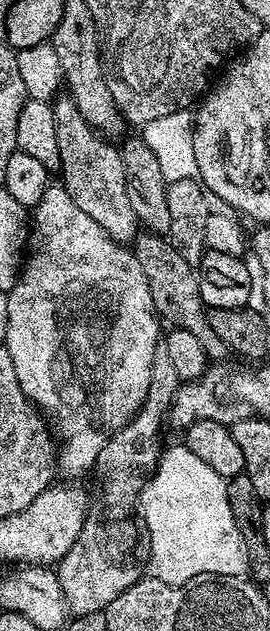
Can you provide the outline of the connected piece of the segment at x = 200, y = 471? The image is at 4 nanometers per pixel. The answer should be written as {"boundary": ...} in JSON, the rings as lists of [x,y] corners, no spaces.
{"boundary":[[[185,444],[167,445],[163,449],[162,459],[158,461],[157,468],[146,481],[138,501],[146,536],[150,540],[148,570],[153,577],[173,586],[185,586],[201,574],[237,578],[249,575],[248,552],[240,536],[240,528],[236,528],[232,508],[228,505],[226,484],[227,479],[220,477],[214,469],[208,468],[208,464],[204,464],[204,460],[200,460],[200,456],[195,456]]]}

